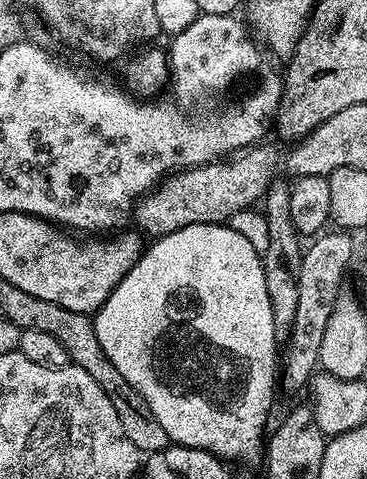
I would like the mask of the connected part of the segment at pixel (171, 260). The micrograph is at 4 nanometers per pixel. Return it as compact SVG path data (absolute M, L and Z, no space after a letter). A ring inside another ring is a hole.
M226 223L184 227L180 231L172 231L168 235L157 238L150 244L145 246L138 262L110 292L108 299L98 312L93 314L96 339L100 341L104 355L108 355L112 367L116 367L116 371L120 371L120 375L124 375L126 382L142 396L144 403L152 411L156 423L164 427L173 444L183 445L189 449L206 449L207 452L230 463L234 463L234 460L254 461L257 457L259 460L264 449L264 438L268 433L266 416L270 413L274 385L276 389L276 358L280 353L277 347L278 342L274 338L272 305L268 299L268 287L264 284L264 267L260 254L248 243L248 239L244 239Z

